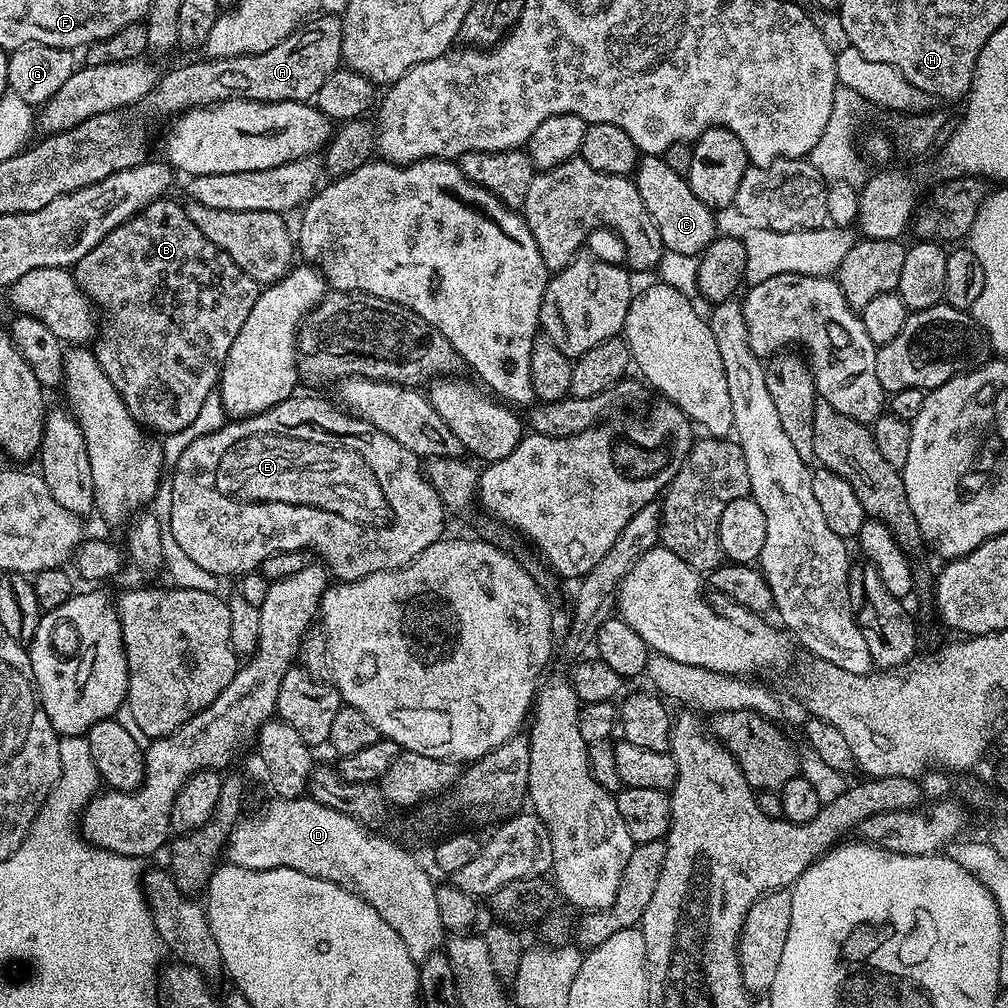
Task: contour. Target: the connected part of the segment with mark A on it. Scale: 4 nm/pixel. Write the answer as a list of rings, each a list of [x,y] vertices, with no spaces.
[[[324,15],[315,17],[316,24],[309,23],[278,42],[274,50],[249,56],[223,56],[217,60],[200,58],[197,64],[184,64],[181,68],[165,71],[157,83],[156,91],[144,97],[142,108],[152,116],[165,112],[168,118],[175,118],[188,109],[228,100],[298,103],[319,97],[322,82],[326,82],[326,78],[330,78],[330,74],[334,74],[342,64],[344,21],[339,15]]]

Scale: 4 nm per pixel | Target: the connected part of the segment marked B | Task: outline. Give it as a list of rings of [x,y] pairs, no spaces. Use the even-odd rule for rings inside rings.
[[[168,199],[147,204],[139,214],[122,222],[122,226],[110,230],[74,266],[78,286],[92,299],[103,319],[104,316],[108,319],[105,324],[103,321],[102,335],[94,344],[106,378],[114,382],[114,390],[120,392],[126,410],[130,410],[137,424],[159,434],[186,430],[194,422],[202,402],[217,391],[230,346],[234,346],[238,330],[250,318],[250,310],[254,310],[254,302],[262,291],[261,285],[240,269],[230,254],[214,246],[190,222],[183,203],[175,204]]]

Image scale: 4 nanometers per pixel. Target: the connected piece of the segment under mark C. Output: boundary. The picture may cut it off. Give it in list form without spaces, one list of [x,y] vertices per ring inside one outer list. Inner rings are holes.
[[[645,155],[637,163],[634,179],[638,194],[642,194],[642,202],[646,202],[646,210],[650,210],[650,218],[654,218],[654,222],[658,226],[658,234],[662,234],[662,242],[667,251],[699,257],[700,253],[704,251],[704,247],[711,240],[716,239],[718,229],[716,229],[716,220],[712,217],[715,216],[713,209],[707,208],[694,194],[694,190],[690,190],[687,179],[674,174],[674,170],[670,170],[670,166],[666,166],[666,162],[660,156]]]

